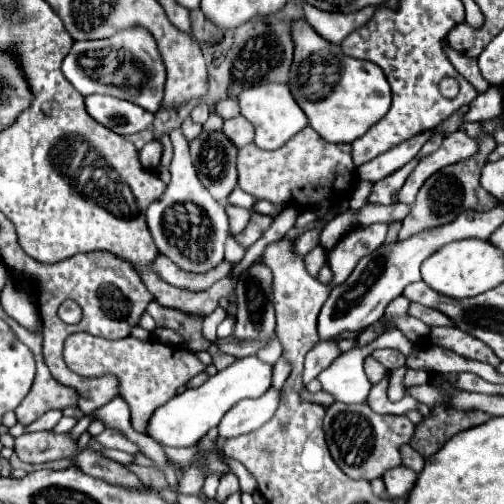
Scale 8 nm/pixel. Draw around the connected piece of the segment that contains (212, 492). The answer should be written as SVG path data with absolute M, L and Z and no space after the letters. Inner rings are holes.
M211 474L206 477L202 492L205 494L205 498L213 499L216 496L217 488L220 483L220 477L218 474Z

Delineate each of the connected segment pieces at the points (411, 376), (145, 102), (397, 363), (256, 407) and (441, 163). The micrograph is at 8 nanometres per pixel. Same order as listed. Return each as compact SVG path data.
M407 370L405 378L403 378L405 390L409 390L409 386L417 386L417 384L425 384L425 382L429 382L429 374L421 372L421 370Z
M141 26L119 30L105 40L75 42L63 60L65 78L83 94L109 94L129 100L149 112L159 112L165 90L165 66L157 50L155 38Z
M373 350L371 354L377 362L381 362L387 370L395 370L395 368L401 368L405 366L405 356L397 350Z
M269 388L261 398L237 402L229 414L219 424L219 438L233 438L241 434L249 434L257 428L261 428L267 420L273 418L277 406L279 406L281 390Z
M457 130L453 134L449 134L441 148L425 158L419 160L417 168L409 174L409 178L405 180L403 188L399 190L399 202L403 204L413 204L415 202L415 196L417 196L417 190L421 188L421 184L431 176L435 174L437 170L449 166L449 164L455 164L455 162L461 162L469 156L473 156L477 152L477 142L471 140L463 130Z

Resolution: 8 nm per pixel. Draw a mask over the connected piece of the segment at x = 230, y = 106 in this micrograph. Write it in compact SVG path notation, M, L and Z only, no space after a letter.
M227 98L227 100L221 100L217 104L217 114L223 116L225 120L229 118L235 118L239 114L239 100L237 98Z

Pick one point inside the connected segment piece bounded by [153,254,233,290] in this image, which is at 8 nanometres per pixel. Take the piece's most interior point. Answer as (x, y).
(171, 273)

